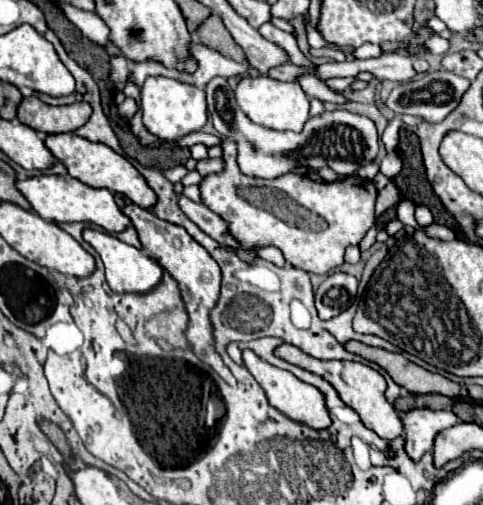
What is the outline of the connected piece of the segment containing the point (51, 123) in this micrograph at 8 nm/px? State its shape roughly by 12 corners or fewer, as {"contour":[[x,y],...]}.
{"contour":[[24,98],[18,120],[44,134],[74,132],[92,114],[88,102],[48,106]]}

